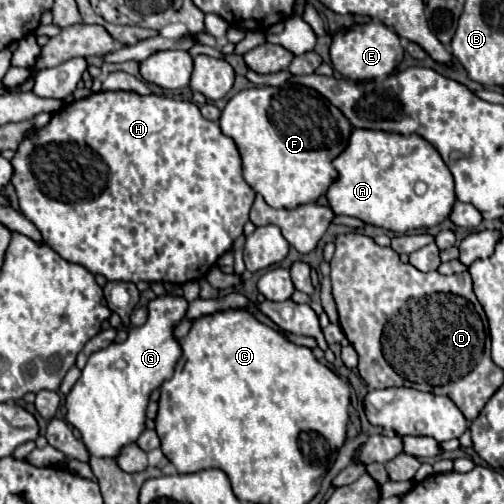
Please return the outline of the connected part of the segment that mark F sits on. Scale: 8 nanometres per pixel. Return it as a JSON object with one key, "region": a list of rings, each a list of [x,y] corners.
{"region":[[[294,82],[238,92],[222,110],[220,128],[238,146],[250,188],[272,208],[286,210],[316,202],[328,192],[338,178],[332,160],[344,152],[352,134],[352,124],[332,102]]]}

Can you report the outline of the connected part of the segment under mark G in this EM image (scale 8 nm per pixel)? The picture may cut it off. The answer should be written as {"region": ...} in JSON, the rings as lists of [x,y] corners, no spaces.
{"region":[[[160,296],[160,298],[154,298],[148,304],[148,308],[150,308],[150,316],[148,316],[146,324],[140,328],[130,328],[128,338],[122,344],[112,342],[108,348],[102,348],[102,350],[90,354],[90,358],[82,370],[82,376],[78,378],[78,382],[66,396],[66,408],[68,408],[66,420],[68,420],[68,424],[72,424],[74,428],[80,430],[82,442],[86,444],[86,448],[90,450],[92,456],[116,460],[124,446],[136,442],[136,438],[146,428],[144,426],[146,406],[148,406],[152,390],[160,388],[168,378],[172,378],[174,366],[182,354],[180,344],[174,338],[174,328],[186,318],[188,302],[178,296]]]}

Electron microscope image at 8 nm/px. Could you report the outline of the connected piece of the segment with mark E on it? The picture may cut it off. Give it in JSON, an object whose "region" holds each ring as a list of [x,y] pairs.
{"region":[[[382,22],[356,24],[348,30],[342,30],[332,38],[332,46],[330,46],[330,58],[332,58],[334,70],[358,82],[386,78],[402,62],[402,56],[404,56],[404,50],[400,46],[398,34],[388,26],[384,26]]]}

